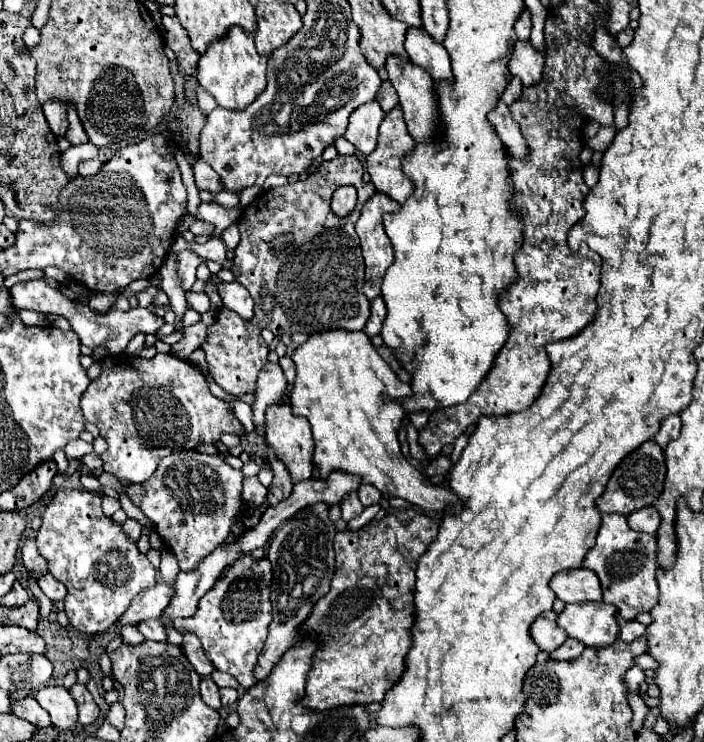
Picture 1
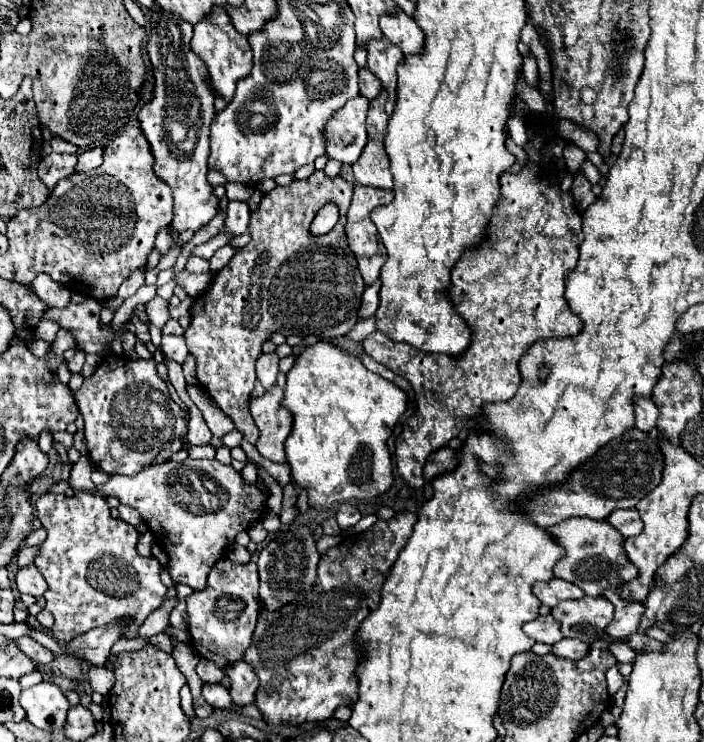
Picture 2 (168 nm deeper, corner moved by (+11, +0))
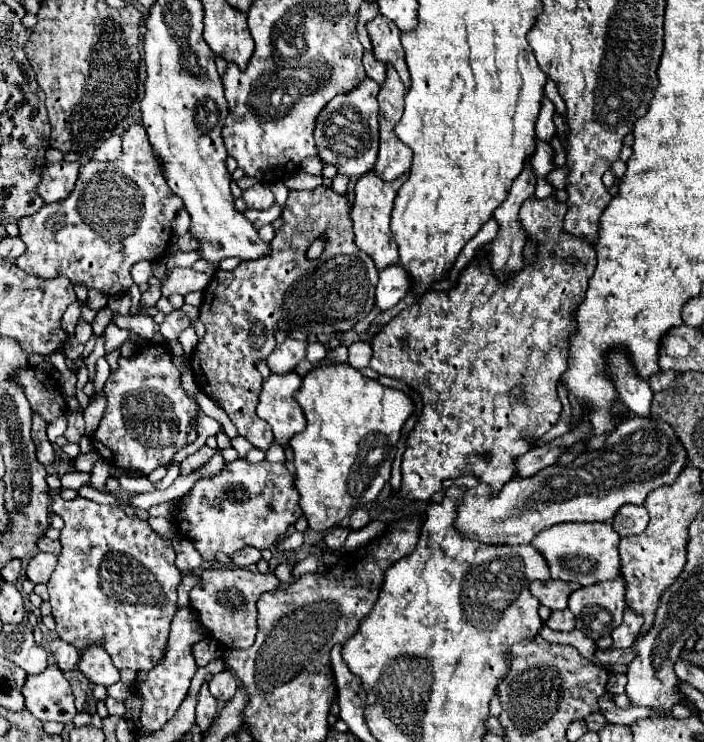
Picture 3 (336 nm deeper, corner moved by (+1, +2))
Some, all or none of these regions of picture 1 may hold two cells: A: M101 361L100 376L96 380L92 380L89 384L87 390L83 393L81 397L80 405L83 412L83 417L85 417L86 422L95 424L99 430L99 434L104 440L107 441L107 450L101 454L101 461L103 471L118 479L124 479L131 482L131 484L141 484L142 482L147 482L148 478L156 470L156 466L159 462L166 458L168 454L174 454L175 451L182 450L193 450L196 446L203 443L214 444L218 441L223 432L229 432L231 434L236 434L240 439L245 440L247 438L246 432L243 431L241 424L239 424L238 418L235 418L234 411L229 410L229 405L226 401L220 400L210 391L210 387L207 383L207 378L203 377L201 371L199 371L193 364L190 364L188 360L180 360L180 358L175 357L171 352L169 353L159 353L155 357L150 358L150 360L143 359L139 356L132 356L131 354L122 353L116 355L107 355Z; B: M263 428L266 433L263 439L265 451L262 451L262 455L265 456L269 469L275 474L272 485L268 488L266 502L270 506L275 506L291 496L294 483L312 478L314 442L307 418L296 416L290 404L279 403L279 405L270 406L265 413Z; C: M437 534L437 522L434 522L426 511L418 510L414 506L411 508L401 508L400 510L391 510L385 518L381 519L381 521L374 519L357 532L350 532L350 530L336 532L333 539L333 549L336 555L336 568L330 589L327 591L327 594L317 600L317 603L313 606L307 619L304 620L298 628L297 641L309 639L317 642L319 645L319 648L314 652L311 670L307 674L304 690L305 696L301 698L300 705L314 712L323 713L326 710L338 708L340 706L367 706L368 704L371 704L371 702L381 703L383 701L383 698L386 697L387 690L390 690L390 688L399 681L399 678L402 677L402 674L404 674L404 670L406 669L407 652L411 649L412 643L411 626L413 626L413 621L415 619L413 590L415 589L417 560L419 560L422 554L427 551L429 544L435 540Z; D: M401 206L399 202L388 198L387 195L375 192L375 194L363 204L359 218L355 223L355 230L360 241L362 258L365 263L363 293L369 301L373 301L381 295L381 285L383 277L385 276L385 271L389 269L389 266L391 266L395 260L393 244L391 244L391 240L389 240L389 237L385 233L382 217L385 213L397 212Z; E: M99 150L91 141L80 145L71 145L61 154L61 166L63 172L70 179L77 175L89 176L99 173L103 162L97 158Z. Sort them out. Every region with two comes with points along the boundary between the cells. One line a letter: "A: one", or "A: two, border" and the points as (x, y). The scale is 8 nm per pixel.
A: one
B: two, border (265, 444), (267, 443), (274, 450), (275, 455), (290, 474), (293, 483)
C: one
D: one
E: two, border (96, 158), (83, 160), (77, 167), (79, 174)

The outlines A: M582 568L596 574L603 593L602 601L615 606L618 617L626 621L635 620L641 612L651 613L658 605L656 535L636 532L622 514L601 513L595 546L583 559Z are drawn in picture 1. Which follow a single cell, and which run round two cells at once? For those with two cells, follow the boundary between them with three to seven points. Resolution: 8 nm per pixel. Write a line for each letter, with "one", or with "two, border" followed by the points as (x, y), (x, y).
A: one

